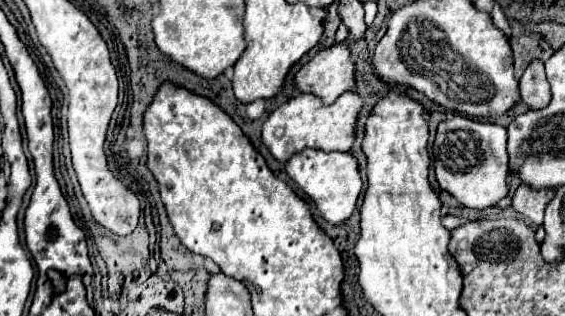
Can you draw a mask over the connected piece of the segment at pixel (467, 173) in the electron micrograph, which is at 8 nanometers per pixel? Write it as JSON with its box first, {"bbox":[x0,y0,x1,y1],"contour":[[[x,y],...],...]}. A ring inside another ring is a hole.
{"bbox":[433,115,509,209],"contour":[[[455,115],[439,123],[433,143],[433,167],[439,187],[451,193],[461,205],[473,209],[485,209],[499,203],[509,187],[509,157],[505,151],[507,131],[495,123],[481,123],[463,115]]]}

